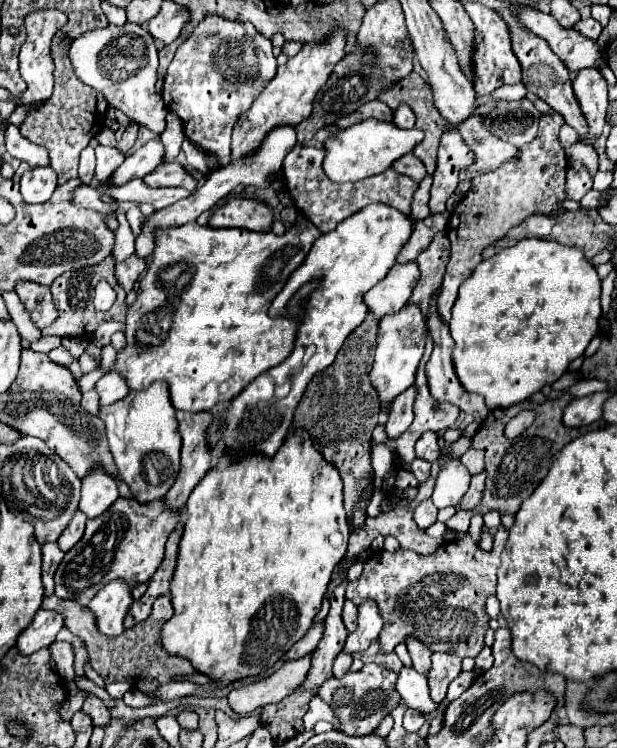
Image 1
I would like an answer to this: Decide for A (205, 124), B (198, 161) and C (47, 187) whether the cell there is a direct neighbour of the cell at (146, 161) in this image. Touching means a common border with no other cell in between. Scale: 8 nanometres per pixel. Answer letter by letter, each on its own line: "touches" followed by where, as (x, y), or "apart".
A: apart
B: apart
C: apart

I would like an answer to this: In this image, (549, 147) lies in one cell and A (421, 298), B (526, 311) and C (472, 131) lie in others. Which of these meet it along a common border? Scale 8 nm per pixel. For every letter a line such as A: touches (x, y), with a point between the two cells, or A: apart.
A: touches (448, 261)
B: touches (459, 288)
C: touches (496, 167)

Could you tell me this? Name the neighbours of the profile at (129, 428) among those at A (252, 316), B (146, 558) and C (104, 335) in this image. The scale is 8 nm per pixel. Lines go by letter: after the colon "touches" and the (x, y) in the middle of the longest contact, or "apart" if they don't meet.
A: touches (167, 387)
B: touches (146, 503)
C: apart

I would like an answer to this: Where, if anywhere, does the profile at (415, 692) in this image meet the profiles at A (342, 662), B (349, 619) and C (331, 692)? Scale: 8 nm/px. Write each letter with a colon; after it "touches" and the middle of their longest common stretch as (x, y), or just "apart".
A: apart
B: apart
C: touches (396, 689)

